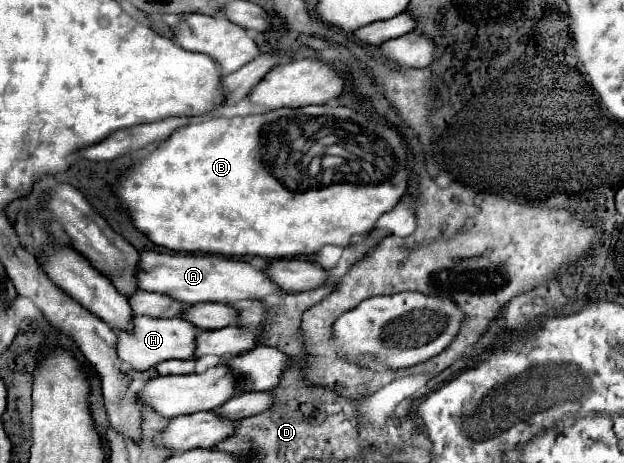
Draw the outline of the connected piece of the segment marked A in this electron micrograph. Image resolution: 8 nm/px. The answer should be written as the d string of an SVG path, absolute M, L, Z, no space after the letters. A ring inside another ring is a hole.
M147 251L141 253L143 267L139 267L139 289L165 293L169 297L175 297L187 305L203 303L203 301L219 301L219 303L233 303L241 299L267 299L271 295L279 295L281 289L275 289L271 281L267 281L267 275L261 269L255 269L247 261L235 261L215 255L165 255Z

